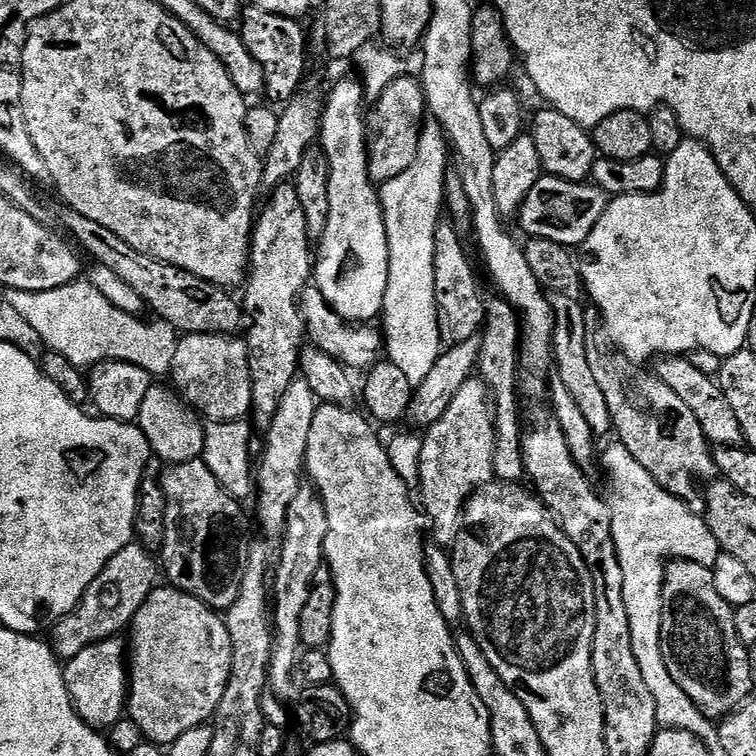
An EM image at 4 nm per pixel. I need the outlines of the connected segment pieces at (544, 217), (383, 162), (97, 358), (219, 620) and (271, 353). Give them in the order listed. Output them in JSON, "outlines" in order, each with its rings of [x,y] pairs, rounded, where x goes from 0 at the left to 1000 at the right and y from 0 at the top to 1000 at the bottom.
{"outlines":[[[[720,230],[712,241],[706,241],[688,269],[688,302],[698,315],[726,316],[747,325],[767,325],[798,283],[800,269],[802,257],[782,241],[745,238]]],[[[545,101],[522,104],[499,128],[495,146],[485,152],[483,193],[487,204],[487,233],[504,243],[540,228],[554,208],[553,164],[563,151],[560,112]]],[[[107,368],[99,376],[77,378],[77,384],[54,386],[12,381],[4,390],[4,401],[24,410],[24,415],[40,426],[45,442],[50,442],[62,464],[82,468],[102,484],[155,476],[172,479],[193,489],[202,500],[221,499],[226,493],[235,448],[233,435],[218,423],[190,423],[185,418],[167,415],[167,410],[156,410],[156,405],[146,405],[146,399],[140,399],[140,394],[135,394],[135,389],[130,389],[115,369]]],[[[208,775],[175,819],[167,942],[192,980],[226,987],[246,966],[263,963],[294,929],[307,856],[295,813],[226,775]]],[[[374,241],[365,245],[353,255],[354,266],[343,271],[333,298],[333,315],[328,331],[328,357],[325,374],[321,377],[323,397],[320,396],[320,413],[324,419],[333,422],[339,439],[344,444],[327,446],[328,458],[328,501],[331,504],[331,545],[345,563],[358,561],[370,540],[378,516],[384,516],[388,503],[393,501],[397,481],[398,462],[405,455],[402,423],[397,419],[394,396],[397,385],[409,380],[414,369],[413,352],[415,333],[410,327],[406,307],[405,288],[397,276],[394,257],[386,241]]]]}

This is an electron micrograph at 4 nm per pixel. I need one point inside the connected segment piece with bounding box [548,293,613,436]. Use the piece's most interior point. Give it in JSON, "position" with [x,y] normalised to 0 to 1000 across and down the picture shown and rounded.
{"position":[754,454]}

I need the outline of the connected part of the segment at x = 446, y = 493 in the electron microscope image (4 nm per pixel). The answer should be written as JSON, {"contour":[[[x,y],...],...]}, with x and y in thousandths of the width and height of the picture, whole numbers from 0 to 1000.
{"contour":[[[623,500],[606,516],[606,521],[601,521],[601,532],[595,532],[595,537],[590,537],[590,548],[585,548],[585,553],[579,558],[574,558],[560,573],[553,667],[563,688],[563,681],[566,681],[567,690],[577,697],[577,704],[582,709],[590,708],[593,702],[597,705],[607,694],[614,665],[619,663],[620,656],[635,642],[647,639],[652,634],[656,593],[656,563],[652,544],[644,511],[635,501]]]}

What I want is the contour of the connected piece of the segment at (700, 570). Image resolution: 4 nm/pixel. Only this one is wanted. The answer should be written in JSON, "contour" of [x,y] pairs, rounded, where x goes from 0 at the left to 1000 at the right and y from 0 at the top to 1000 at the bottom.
{"contour":[[[890,741],[880,750],[874,796],[874,869],[886,896],[911,923],[940,950],[964,946],[958,931],[974,907],[971,899],[995,894],[989,876],[991,858],[972,837],[972,812],[946,779],[942,751],[915,746],[911,741]]]}

